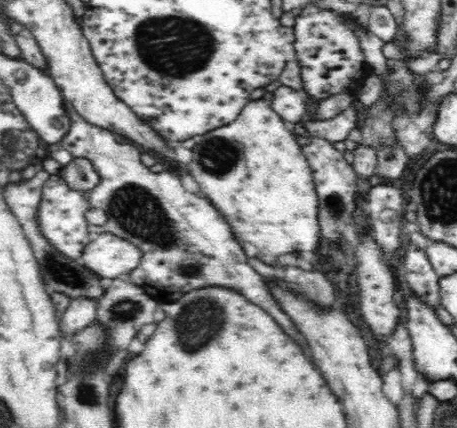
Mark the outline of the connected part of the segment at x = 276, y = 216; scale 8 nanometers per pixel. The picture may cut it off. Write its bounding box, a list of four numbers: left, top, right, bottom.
[189,97,320,264]

